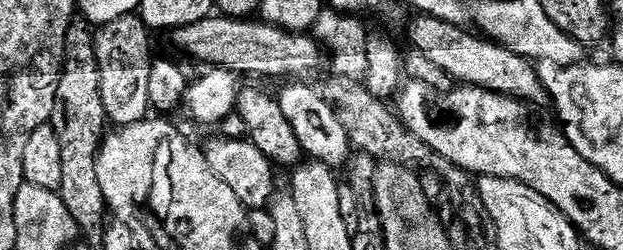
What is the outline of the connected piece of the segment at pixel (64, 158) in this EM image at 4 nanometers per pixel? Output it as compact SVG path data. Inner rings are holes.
M71 24L66 36L66 53L62 56L62 74L58 76L52 124L56 131L56 139L60 143L61 199L83 234L97 234L103 228L102 216L107 216L108 210L97 183L94 165L104 141L102 132L108 128L108 122L99 89L100 71L96 59L94 33L85 24L82 25Z

